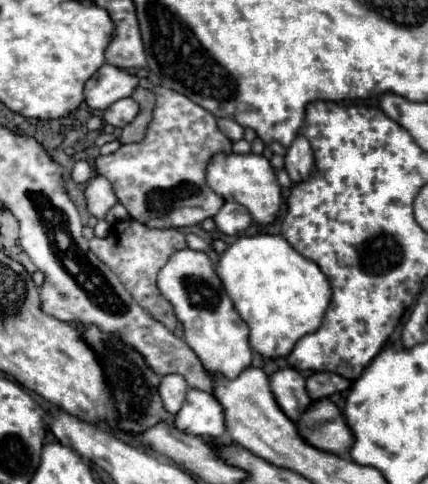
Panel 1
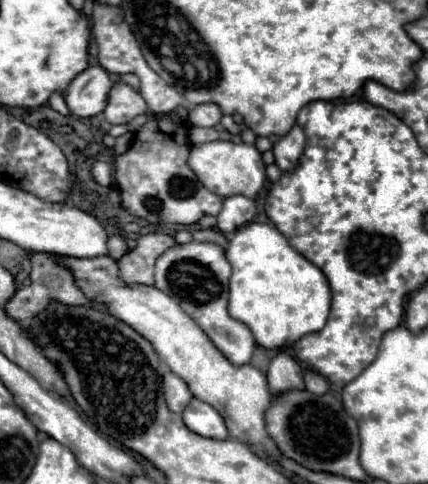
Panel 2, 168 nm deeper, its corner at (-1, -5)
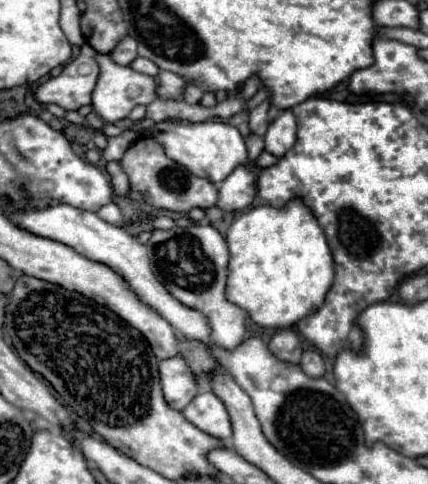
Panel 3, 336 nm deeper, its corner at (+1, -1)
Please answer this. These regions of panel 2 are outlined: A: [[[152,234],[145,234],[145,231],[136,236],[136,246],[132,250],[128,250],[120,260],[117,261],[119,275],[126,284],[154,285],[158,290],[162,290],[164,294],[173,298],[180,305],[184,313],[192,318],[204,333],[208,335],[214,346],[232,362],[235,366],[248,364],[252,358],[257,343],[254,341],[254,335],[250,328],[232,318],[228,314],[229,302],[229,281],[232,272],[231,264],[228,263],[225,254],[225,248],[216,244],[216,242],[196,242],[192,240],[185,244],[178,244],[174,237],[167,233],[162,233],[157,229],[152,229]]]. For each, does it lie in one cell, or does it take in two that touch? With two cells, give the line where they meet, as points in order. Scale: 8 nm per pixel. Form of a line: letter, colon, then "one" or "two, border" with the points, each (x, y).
A: two, border (177, 243), (166, 249), (154, 262), (152, 268), (154, 284)

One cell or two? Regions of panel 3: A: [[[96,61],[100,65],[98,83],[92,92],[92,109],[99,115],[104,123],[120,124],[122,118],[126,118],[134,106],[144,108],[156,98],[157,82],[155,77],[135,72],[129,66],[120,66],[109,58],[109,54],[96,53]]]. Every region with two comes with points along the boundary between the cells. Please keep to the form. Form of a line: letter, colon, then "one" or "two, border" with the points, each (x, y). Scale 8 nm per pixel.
A: one

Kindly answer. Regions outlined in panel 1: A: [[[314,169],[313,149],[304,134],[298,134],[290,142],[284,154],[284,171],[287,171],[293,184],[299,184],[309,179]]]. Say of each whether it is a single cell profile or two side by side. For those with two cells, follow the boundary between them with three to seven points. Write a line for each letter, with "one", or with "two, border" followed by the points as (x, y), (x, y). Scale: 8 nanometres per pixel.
A: one

